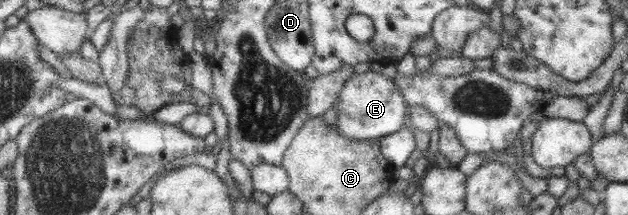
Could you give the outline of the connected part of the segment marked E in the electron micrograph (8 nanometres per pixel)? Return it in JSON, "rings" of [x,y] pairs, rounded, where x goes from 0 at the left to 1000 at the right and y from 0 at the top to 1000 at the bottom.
{"rings":[[[589,326],[564,349],[533,493],[538,521],[537,595],[559,651],[608,651],[645,595],[646,470],[643,414],[635,409],[623,358]]]}

